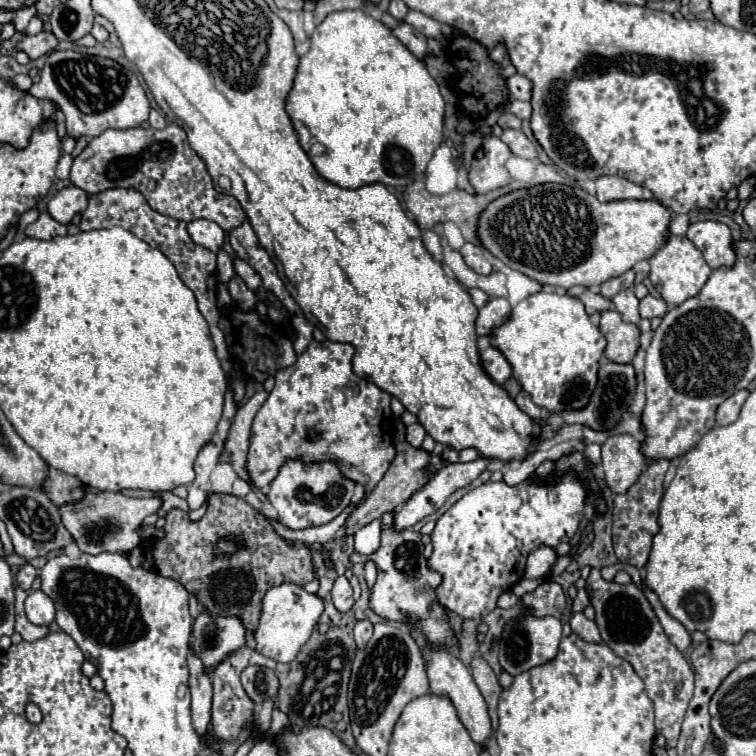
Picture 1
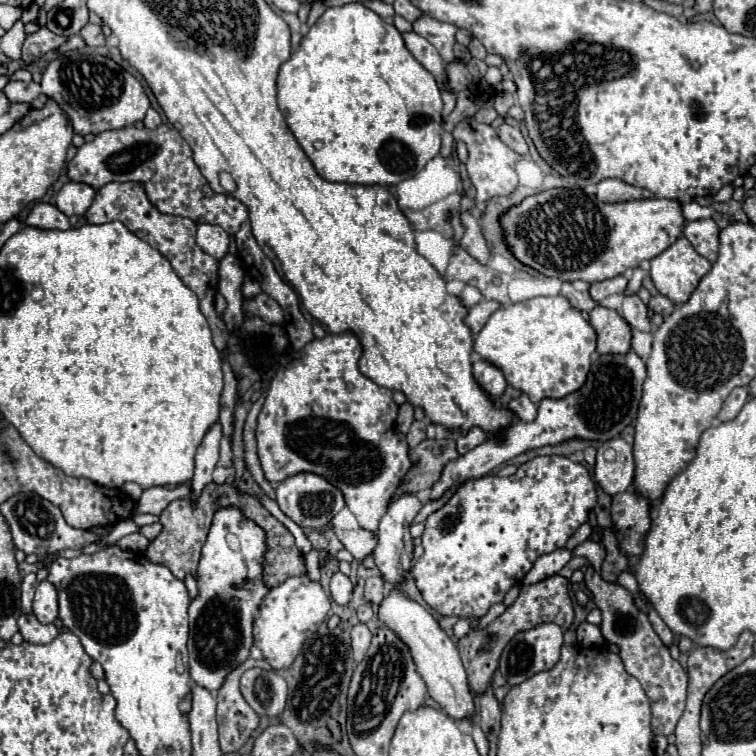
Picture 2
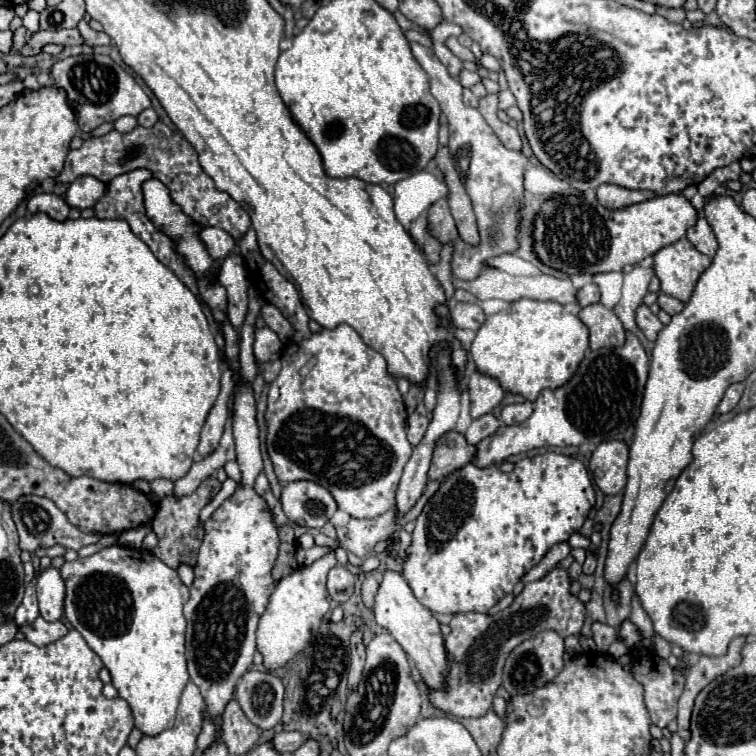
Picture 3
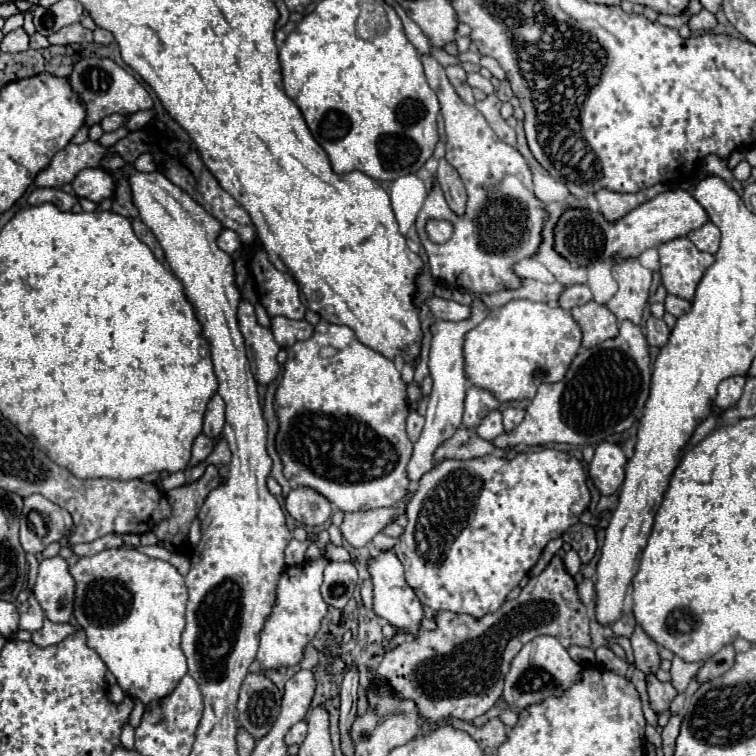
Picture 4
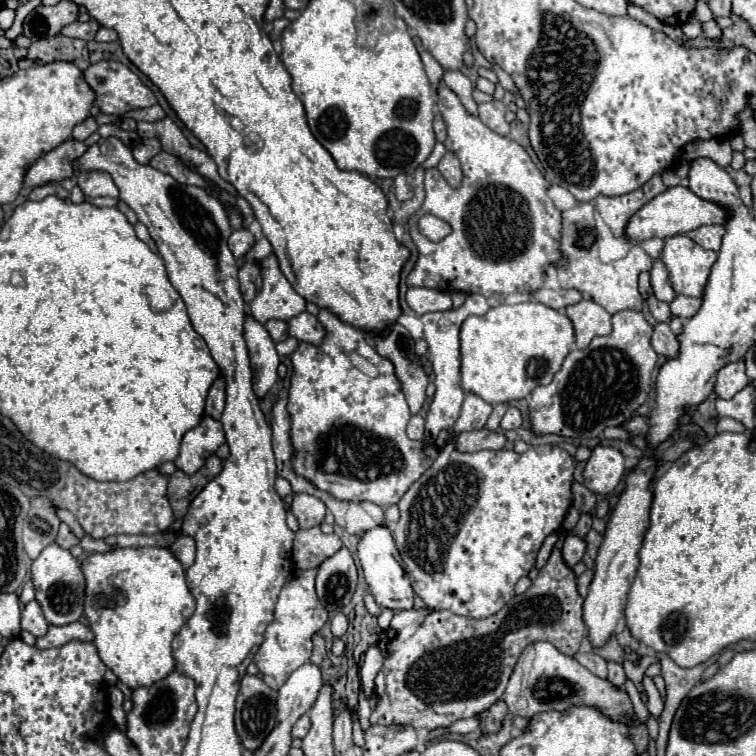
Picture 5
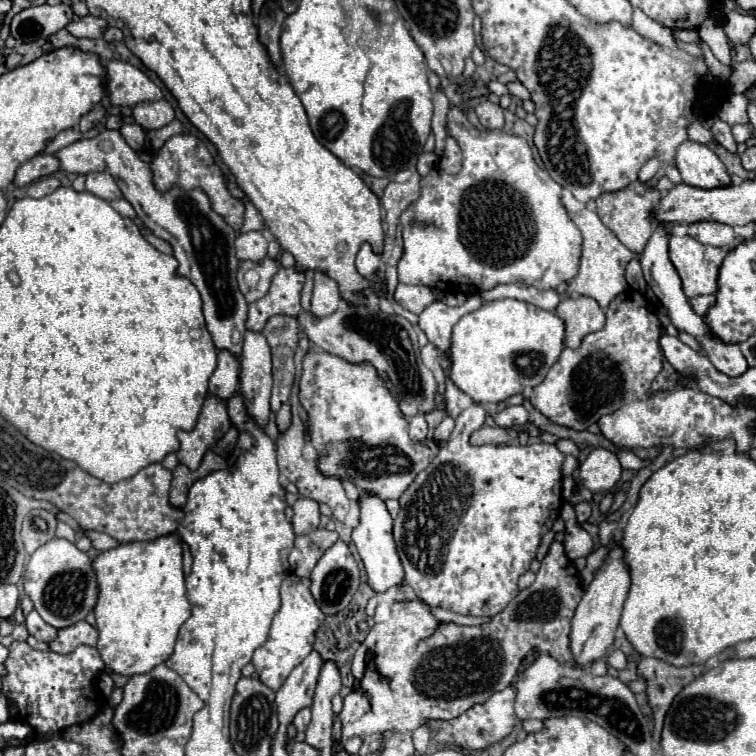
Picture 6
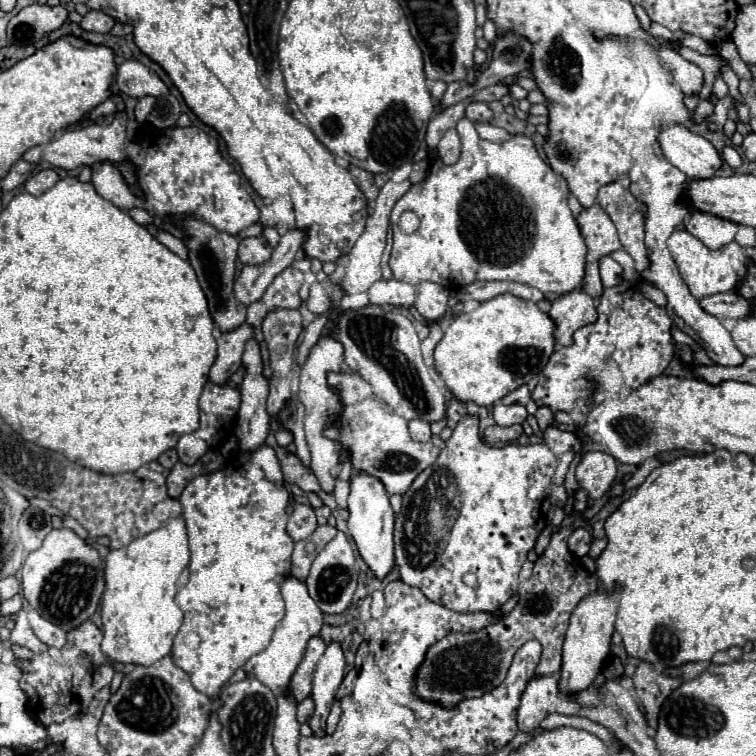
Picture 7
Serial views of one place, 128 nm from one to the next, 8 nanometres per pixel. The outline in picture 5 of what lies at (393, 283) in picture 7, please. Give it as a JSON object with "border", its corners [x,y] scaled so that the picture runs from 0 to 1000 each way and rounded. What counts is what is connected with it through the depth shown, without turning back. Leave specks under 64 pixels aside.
{"border":[[[542,381],[537,389],[537,399],[550,415],[566,415],[566,413],[587,413],[598,410],[598,397],[593,386],[571,384],[571,381]]]}

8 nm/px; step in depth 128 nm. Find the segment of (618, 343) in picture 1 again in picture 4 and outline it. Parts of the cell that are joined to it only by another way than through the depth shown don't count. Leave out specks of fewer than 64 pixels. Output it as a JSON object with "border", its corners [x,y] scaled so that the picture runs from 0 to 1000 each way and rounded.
{"border":[[[778,399],[772,405],[762,405],[757,407],[757,418],[765,426],[765,431],[770,434],[770,458],[772,460],[786,460],[791,455],[796,455],[799,450],[815,447],[820,429],[815,423],[815,418],[796,402],[791,399]]]}

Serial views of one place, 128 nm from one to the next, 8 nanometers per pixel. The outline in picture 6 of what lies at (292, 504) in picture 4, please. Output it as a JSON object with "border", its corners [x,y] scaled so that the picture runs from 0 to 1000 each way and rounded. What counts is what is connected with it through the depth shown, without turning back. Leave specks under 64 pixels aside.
{"border":[[[394,659],[389,672],[389,685],[386,685],[386,698],[389,706],[407,706],[423,696],[423,669],[418,661],[410,659]]]}

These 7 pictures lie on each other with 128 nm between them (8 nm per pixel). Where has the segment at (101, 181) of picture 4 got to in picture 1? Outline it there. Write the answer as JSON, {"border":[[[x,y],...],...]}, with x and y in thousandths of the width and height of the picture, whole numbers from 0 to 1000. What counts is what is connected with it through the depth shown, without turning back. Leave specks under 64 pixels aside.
{"border":[[[90,246],[63,267],[63,280],[74,294],[93,296],[98,283],[111,280],[114,272],[116,272],[116,257],[101,246]]]}

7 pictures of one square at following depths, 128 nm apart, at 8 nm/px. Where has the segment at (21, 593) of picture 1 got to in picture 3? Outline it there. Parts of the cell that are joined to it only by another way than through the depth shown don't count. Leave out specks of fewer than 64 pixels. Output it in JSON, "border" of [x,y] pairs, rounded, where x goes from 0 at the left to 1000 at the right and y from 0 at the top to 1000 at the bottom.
{"border":[[[50,815],[42,825],[26,828],[26,836],[34,841],[37,849],[42,849],[48,854],[61,854],[61,852],[82,844],[90,836],[90,831],[79,820],[77,823],[61,823],[56,815]]]}

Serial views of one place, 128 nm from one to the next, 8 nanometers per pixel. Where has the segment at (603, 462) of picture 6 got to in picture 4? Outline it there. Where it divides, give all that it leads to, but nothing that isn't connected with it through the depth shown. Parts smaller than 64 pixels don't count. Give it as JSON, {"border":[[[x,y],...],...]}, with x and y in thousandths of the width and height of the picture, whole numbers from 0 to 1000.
{"border":[[[807,585],[791,587],[786,595],[786,606],[783,606],[786,643],[799,656],[812,653],[825,638],[825,616],[828,616],[828,603],[820,590],[807,587]]]}

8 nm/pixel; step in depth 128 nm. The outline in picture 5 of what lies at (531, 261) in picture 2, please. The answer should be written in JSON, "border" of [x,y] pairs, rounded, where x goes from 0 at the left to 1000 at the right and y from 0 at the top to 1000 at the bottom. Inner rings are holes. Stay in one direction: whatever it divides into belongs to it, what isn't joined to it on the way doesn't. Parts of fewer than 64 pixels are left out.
{"border":[[[892,246],[884,249],[881,254],[870,257],[865,265],[860,265],[857,270],[852,270],[828,296],[825,312],[831,317],[857,317],[857,315],[884,315],[884,312],[894,312],[894,310],[907,310],[913,304],[921,304],[931,296],[958,296],[960,291],[960,280],[958,275],[934,267],[929,262],[923,262],[915,251],[910,251],[907,246]],[[767,304],[765,307],[765,317],[762,317],[765,328],[778,331],[786,320],[788,320],[788,304]]]}

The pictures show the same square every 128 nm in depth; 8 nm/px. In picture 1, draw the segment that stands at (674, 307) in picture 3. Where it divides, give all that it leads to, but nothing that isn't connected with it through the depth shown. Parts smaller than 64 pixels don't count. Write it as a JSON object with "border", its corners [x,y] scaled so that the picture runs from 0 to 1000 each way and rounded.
{"border":[[[852,392],[847,397],[847,418],[849,421],[865,421],[865,418],[878,418],[881,415],[881,399],[876,394],[865,394],[865,392]]]}

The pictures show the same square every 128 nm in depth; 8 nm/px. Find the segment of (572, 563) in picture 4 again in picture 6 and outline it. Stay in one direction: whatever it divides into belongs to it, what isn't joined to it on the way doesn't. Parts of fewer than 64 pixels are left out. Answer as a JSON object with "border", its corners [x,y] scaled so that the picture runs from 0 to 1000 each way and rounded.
{"border":[[[746,667],[743,669],[743,683],[741,683],[749,693],[749,704],[746,704],[746,725],[754,741],[762,741],[767,735],[778,735],[783,730],[783,712],[775,701],[767,698],[765,688],[762,688],[762,677],[757,667]]]}

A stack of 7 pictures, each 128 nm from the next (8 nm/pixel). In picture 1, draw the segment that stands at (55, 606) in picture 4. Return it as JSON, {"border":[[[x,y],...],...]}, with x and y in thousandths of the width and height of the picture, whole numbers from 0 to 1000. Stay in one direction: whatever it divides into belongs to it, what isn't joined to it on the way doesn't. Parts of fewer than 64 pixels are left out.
{"border":[[[56,780],[40,783],[32,802],[34,802],[34,815],[42,825],[63,828],[66,823],[71,823],[71,799]]]}

